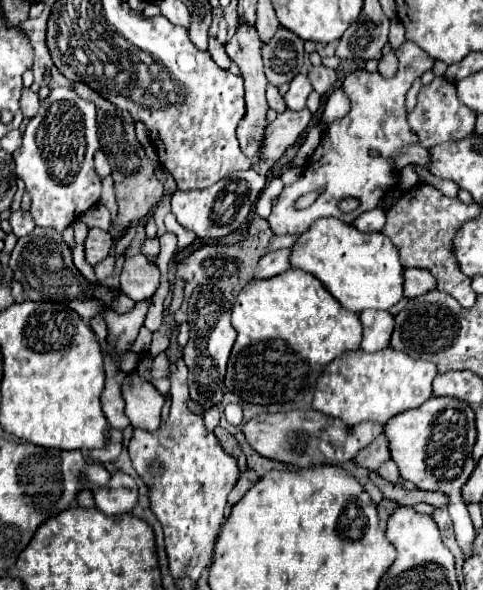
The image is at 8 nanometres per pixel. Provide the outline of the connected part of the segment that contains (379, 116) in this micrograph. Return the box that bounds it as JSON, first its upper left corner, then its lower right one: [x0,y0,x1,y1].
[267,41,435,235]

